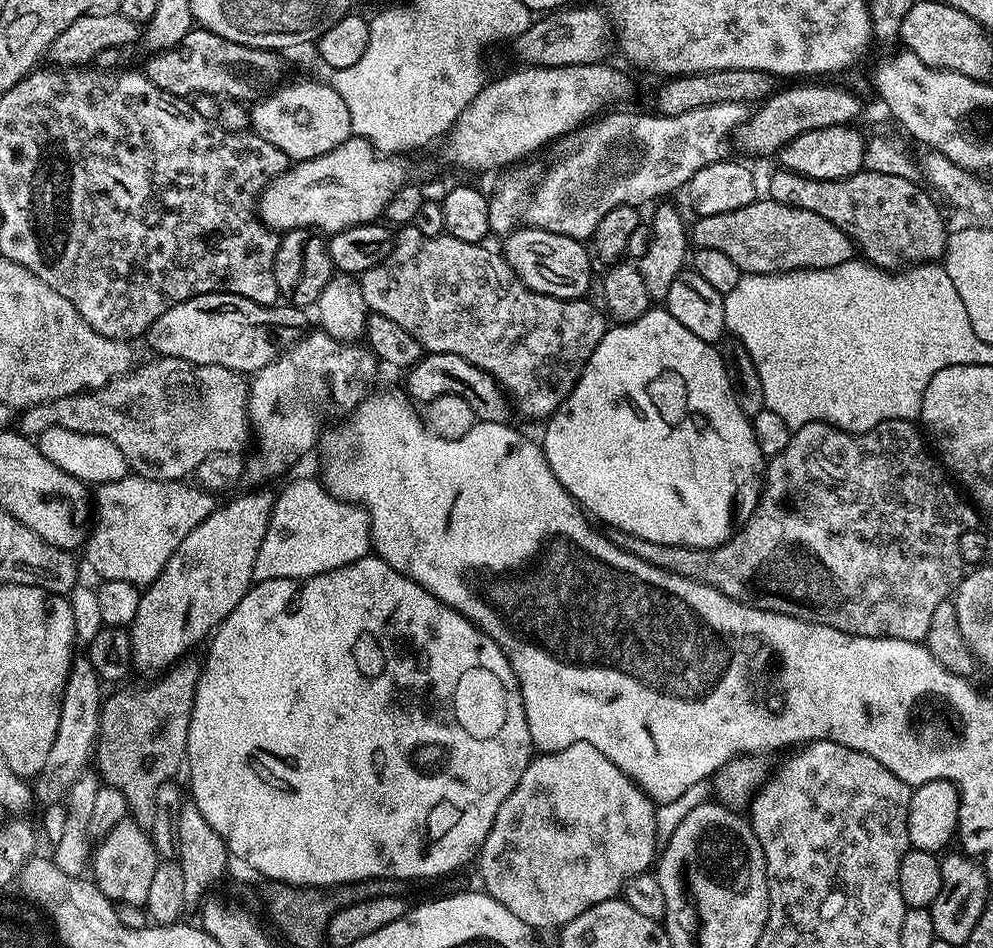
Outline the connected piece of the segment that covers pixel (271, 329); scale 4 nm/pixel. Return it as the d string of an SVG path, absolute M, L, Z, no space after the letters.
M211 292L190 298L178 306L170 306L166 314L162 314L150 325L146 333L146 341L148 340L149 346L160 356L182 358L191 364L226 366L241 374L254 374L259 368L264 368L284 355L301 336L305 335L304 316L306 316L305 309L294 308L284 302L273 306L259 304L238 294Z

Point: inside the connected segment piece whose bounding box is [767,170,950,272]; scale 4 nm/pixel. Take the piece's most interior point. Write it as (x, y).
(894, 224)

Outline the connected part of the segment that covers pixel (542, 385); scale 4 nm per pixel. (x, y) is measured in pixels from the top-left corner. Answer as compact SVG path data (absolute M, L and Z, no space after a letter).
M404 226L399 229L396 236L396 244L392 248L390 254L382 262L378 262L378 266L374 266L370 270L366 270L359 277L361 284L362 296L368 296L365 306L369 313L377 312L386 318L390 318L390 322L398 322L398 326L402 326L402 330L406 330L420 343L421 349L425 353L445 352L446 354L458 354L458 358L466 358L466 362L470 362L474 366L478 366L482 371L489 372L494 377L496 383L504 389L509 401L524 416L529 416L532 420L543 421L552 415L559 408L560 403L574 390L574 386L578 382L578 378L582 374L582 370L586 366L586 362L590 358L590 354L594 350L594 346L598 346L598 342L604 337L606 331L606 316L599 307L595 308L591 304L593 301L588 298L578 300L559 300L553 296L547 296L541 292L533 292L527 288L516 276L516 271L508 265L508 261L504 259L499 251L491 252L490 249L484 248L483 243L471 244L470 242L462 242L458 238L447 234L436 234L440 236L427 236L420 229L420 226Z

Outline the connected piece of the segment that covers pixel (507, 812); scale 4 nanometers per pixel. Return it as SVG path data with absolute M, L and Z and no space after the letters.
M574 742L574 746L566 746L557 752L533 755L522 778L518 778L518 786L508 795L506 802L502 802L502 806L498 806L498 814L490 826L490 834L486 834L484 844L478 850L480 880L484 883L483 891L494 897L502 906L506 906L506 910L510 910L510 914L514 914L514 918L526 922L526 926L530 926L533 930L563 929L565 924L578 918L578 914L590 910L590 906L598 906L607 900L617 899L630 878L640 876L653 867L658 856L656 809L657 805L654 801L622 769L614 766L614 762L610 762L610 758L606 758L606 754L602 754L602 750L598 750L586 742Z

